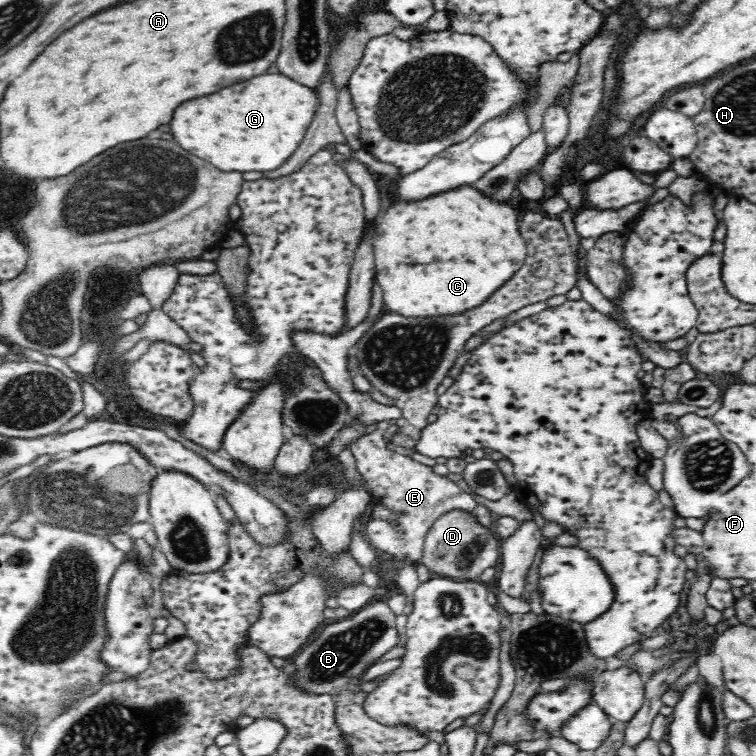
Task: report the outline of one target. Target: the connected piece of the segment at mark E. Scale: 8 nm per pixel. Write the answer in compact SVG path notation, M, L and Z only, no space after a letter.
M373 431L362 436L360 440L356 440L350 446L350 451L356 459L357 469L365 478L366 488L372 500L391 510L395 516L391 521L390 519L378 519L378 517L370 518L366 524L366 532L362 535L365 542L382 558L384 558L383 555L387 555L391 556L392 560L400 562L411 560L418 563L423 556L426 535L440 516L444 516L452 510L461 510L472 515L476 512L477 503L470 493L466 493L466 490L462 489L457 482L449 480L446 475L441 476L434 472L432 467L420 464L409 456L400 454L400 452L390 450L382 437L382 432Z

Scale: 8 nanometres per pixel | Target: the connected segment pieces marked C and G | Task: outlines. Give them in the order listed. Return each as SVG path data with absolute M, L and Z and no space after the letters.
M472 185L420 202L398 201L373 232L376 279L382 286L385 310L404 318L464 315L482 306L526 261L527 245L520 234L518 214L510 204L490 201Z
M264 74L248 82L218 90L210 96L182 102L182 106L174 110L174 116L170 120L170 134L176 138L180 148L214 164L218 170L224 170L224 172L274 170L282 166L286 158L290 158L290 154L300 146L318 105L319 98L315 89L302 86L292 78L286 78L286 74Z

